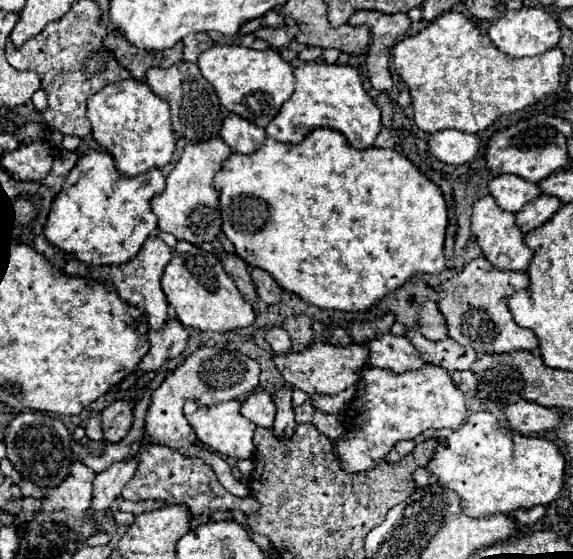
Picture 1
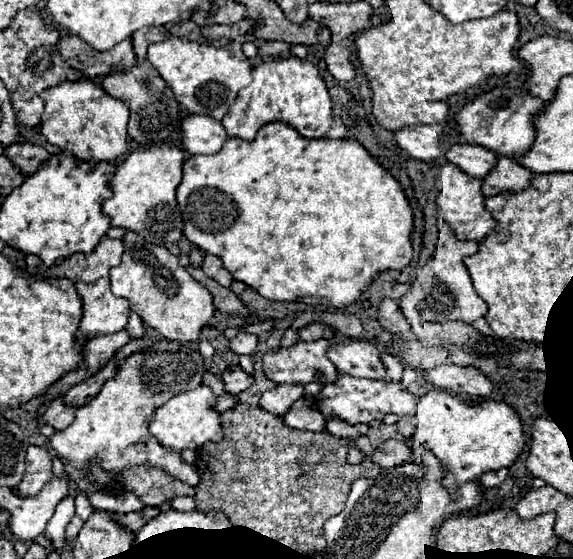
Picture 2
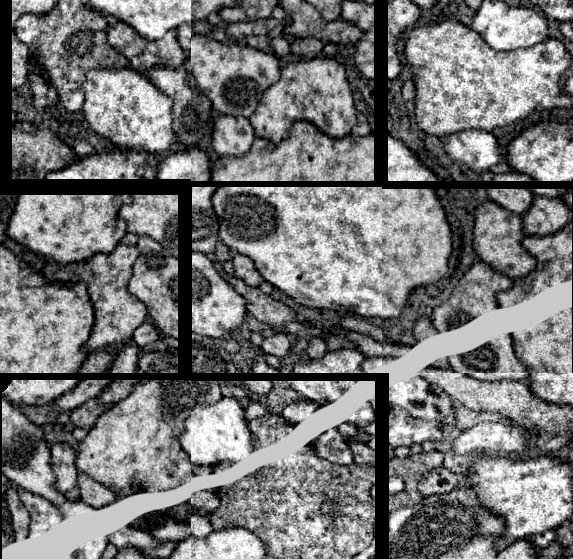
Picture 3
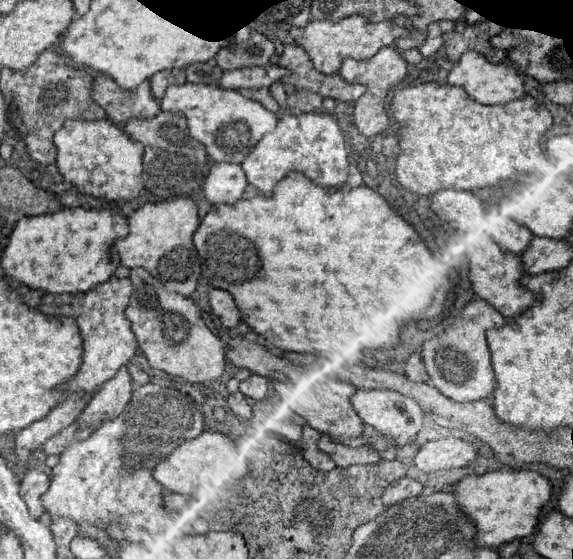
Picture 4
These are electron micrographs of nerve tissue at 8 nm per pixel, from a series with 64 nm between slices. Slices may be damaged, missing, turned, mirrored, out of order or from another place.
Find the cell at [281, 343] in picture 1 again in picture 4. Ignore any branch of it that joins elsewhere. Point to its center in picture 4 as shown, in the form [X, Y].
[256, 387]

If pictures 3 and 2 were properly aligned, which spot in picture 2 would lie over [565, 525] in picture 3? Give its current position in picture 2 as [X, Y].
[521, 461]

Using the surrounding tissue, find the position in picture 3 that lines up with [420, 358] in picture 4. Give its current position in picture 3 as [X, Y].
[434, 325]

